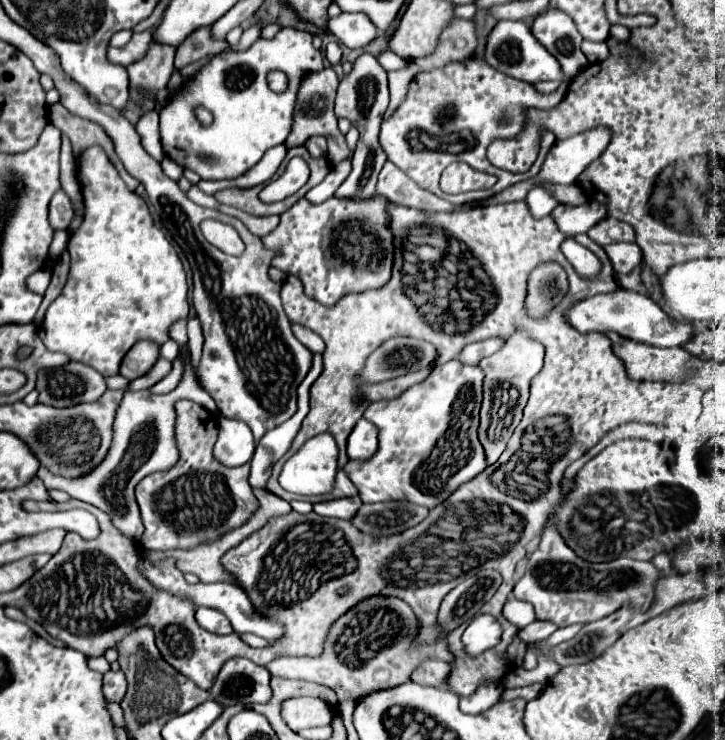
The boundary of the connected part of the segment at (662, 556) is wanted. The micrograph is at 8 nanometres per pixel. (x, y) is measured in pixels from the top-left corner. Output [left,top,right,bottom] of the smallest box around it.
[652,552,675,573]

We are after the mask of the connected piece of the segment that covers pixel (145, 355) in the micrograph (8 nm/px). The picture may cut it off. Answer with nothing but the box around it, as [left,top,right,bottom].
[136,342,160,378]

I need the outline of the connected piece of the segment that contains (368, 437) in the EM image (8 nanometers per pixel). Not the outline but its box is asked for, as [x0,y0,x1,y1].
[348,418,378,460]

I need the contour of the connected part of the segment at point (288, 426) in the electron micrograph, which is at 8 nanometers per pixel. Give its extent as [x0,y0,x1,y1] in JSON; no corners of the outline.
[248,354,322,488]

